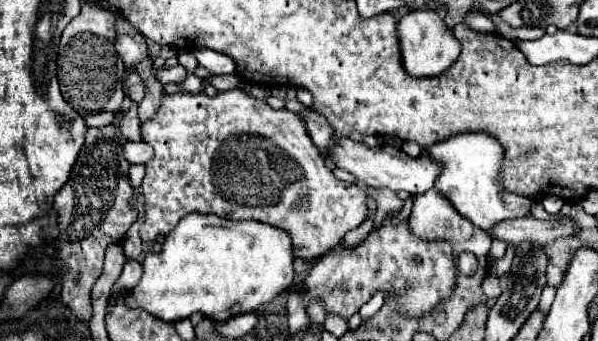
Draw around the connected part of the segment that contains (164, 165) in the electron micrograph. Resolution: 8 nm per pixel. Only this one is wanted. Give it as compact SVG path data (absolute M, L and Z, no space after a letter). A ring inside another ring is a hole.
M233 89L233 91L223 91L217 97L209 97L205 93L201 95L187 95L187 93L175 93L175 95L165 95L163 105L159 107L157 115L141 125L141 135L143 141L147 141L153 149L155 149L155 157L145 165L145 177L141 183L141 193L145 199L145 223L141 225L141 239L145 243L155 241L157 233L167 235L185 215L189 215L191 211L199 211L199 213L215 213L221 217L229 217L229 219L255 219L255 221L263 221L269 223L273 227L281 227L287 229L293 237L293 245L295 245L295 257L303 257L303 259L313 259L319 255L325 255L329 251L333 251L341 239L345 237L345 233L357 229L367 217L369 217L369 209L371 209L371 195L367 191L363 191L359 185L351 185L351 183L343 183L339 179L333 177L331 167L327 167L327 163L323 161L323 157L319 155L319 151L315 149L315 145L311 143L307 129L303 125L303 121L299 119L299 115L287 111L287 109L273 109L269 107L265 101L249 97L247 93L243 93L241 89Z

